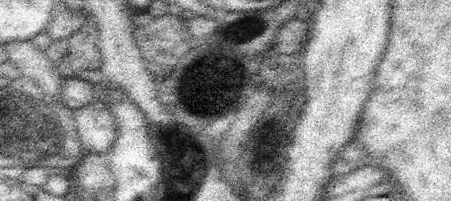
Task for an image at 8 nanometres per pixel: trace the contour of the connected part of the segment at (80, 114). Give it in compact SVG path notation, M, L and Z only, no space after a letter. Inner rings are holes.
M95 99L93 103L74 111L76 135L85 154L108 153L117 141L119 126L111 109Z

